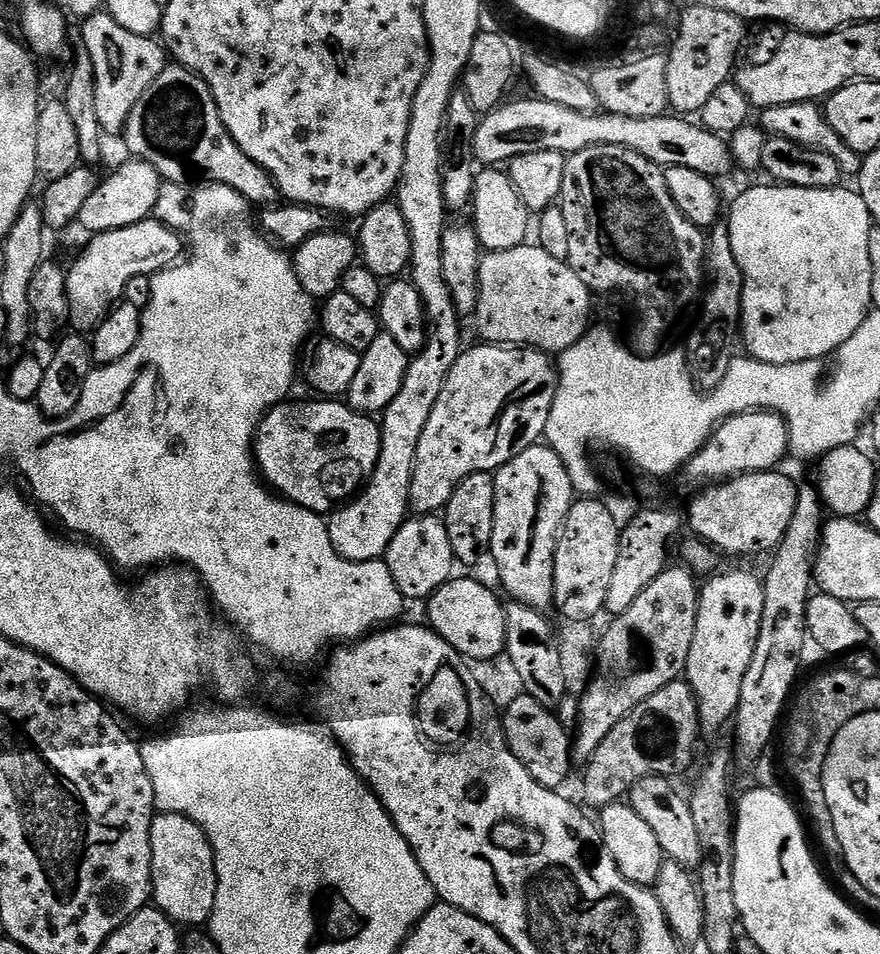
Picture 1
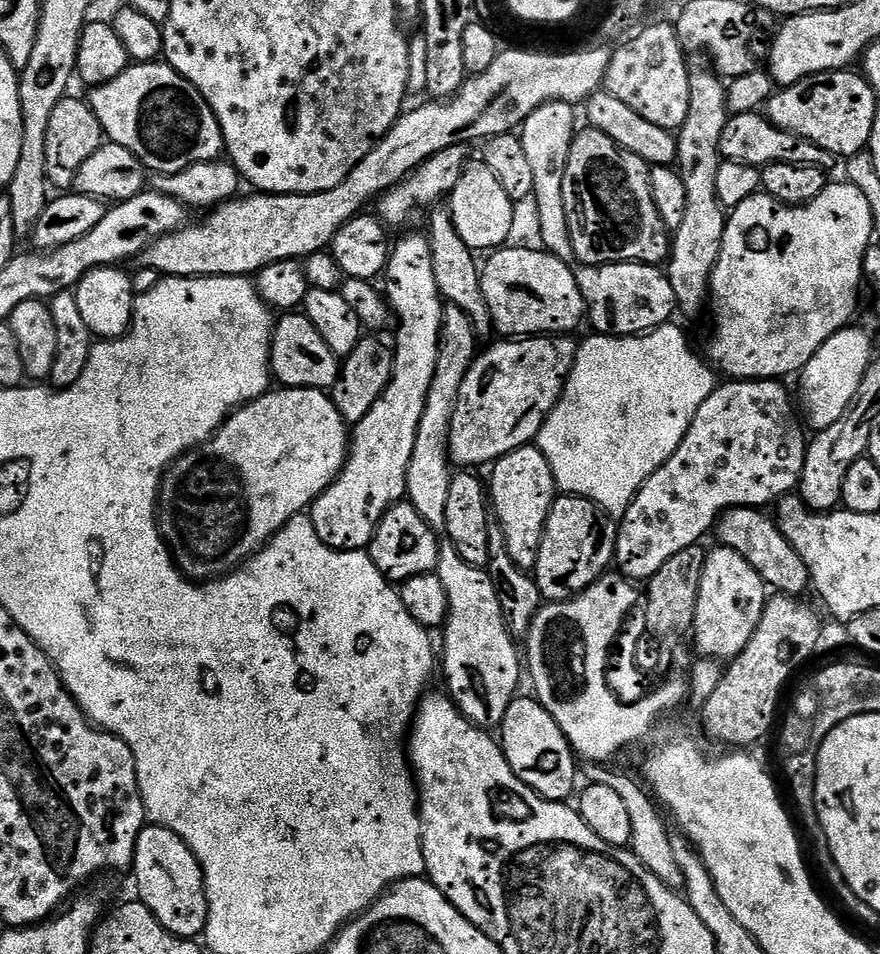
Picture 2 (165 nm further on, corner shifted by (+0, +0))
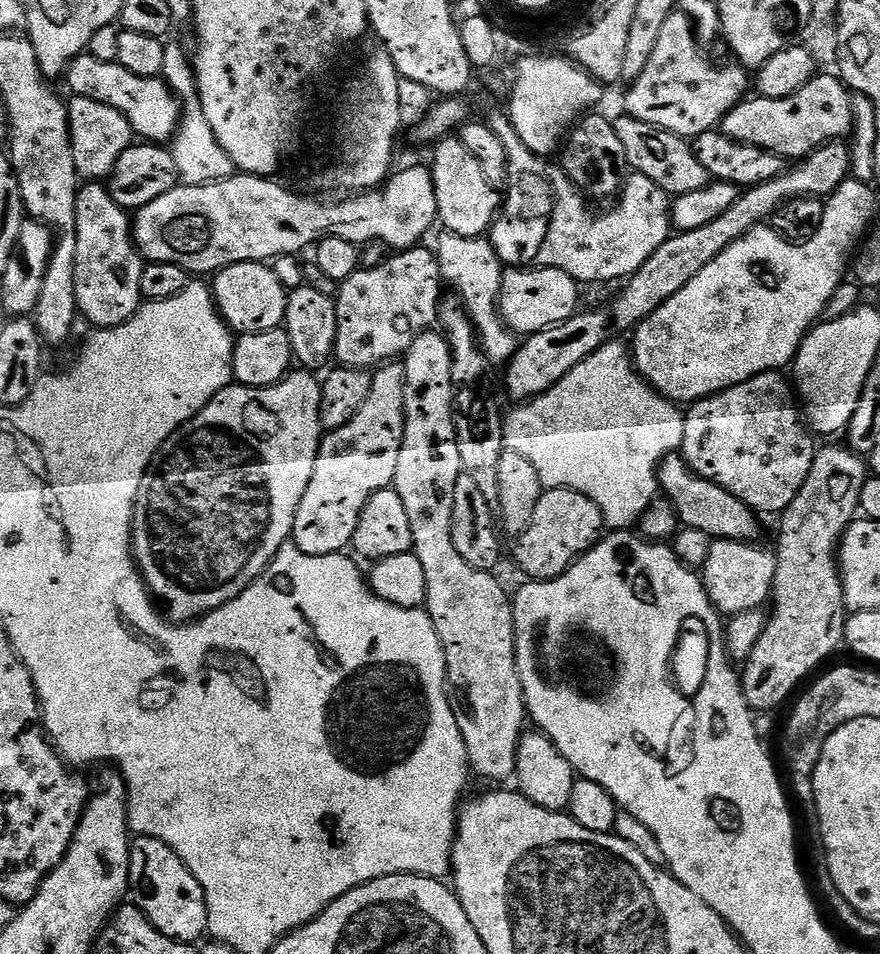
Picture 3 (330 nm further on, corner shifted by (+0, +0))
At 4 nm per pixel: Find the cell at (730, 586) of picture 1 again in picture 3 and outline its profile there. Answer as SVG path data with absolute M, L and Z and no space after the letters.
M713 539L710 558L706 558L702 569L702 579L710 602L725 617L731 618L755 608L763 609L769 603L776 573L776 553L759 546L756 542Z

